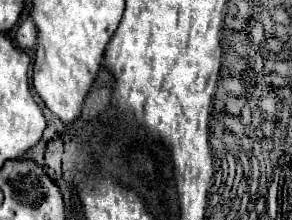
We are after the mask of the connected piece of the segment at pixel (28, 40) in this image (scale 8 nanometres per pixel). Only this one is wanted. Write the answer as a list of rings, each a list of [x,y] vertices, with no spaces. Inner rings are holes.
[[[26,18],[20,24],[20,28],[16,30],[16,44],[20,48],[26,48],[26,50],[36,46],[36,26],[34,26],[34,22],[30,18]]]

